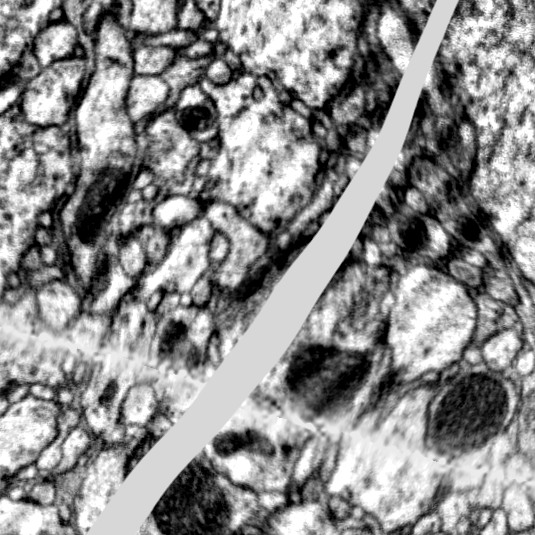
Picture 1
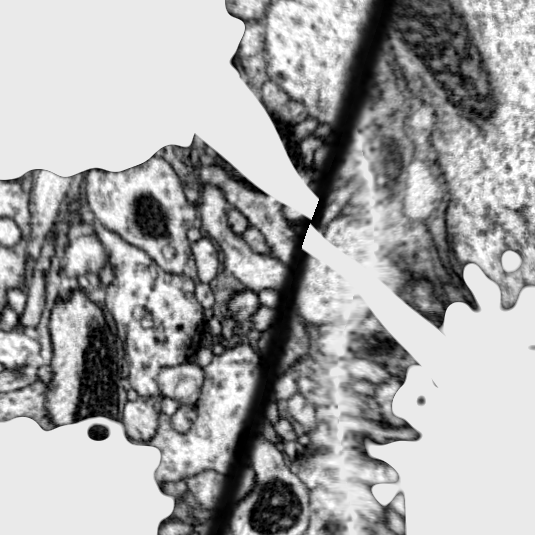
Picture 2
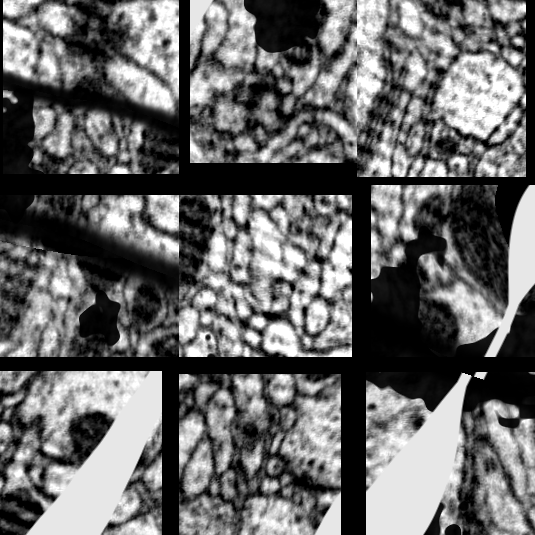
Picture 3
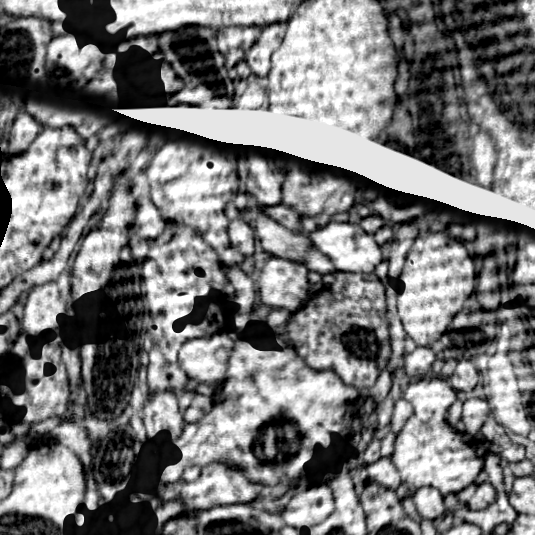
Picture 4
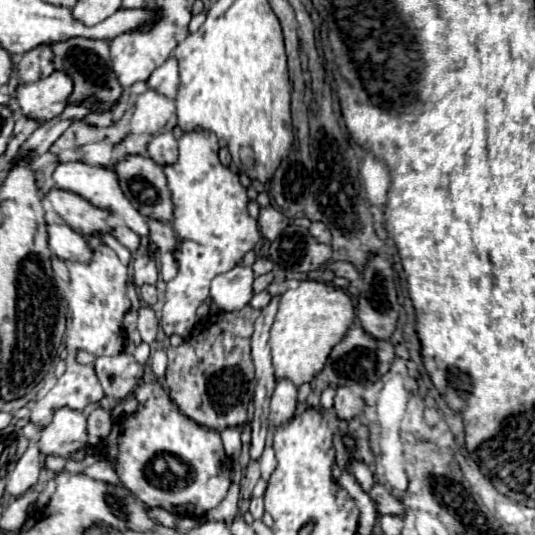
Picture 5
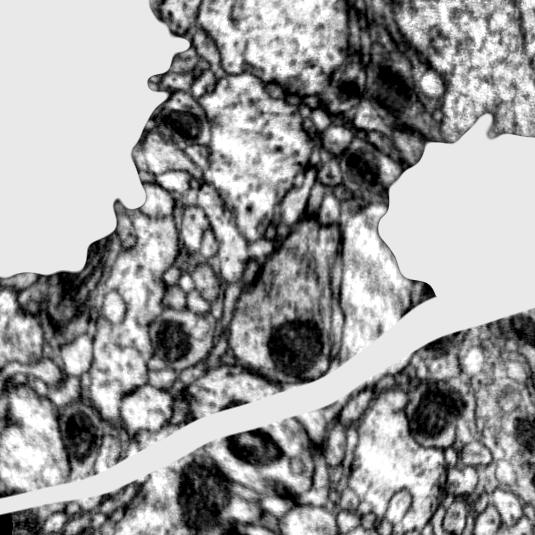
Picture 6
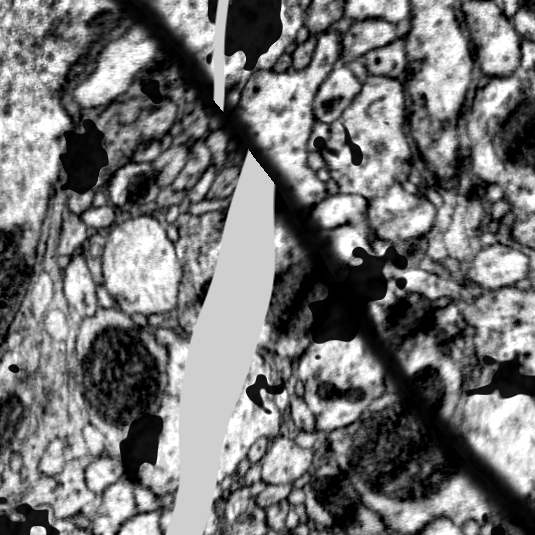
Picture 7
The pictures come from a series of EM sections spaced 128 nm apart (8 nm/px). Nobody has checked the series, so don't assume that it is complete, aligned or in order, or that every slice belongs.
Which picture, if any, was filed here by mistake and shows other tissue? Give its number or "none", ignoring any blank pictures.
none

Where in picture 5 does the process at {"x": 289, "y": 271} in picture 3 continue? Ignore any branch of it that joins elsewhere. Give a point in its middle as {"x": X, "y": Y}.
{"x": 346, "y": 403}

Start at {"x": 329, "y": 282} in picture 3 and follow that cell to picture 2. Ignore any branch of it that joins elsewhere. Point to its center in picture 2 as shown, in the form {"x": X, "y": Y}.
{"x": 301, "y": 409}

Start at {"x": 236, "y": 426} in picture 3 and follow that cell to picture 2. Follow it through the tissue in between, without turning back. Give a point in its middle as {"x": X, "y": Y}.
{"x": 238, "y": 224}

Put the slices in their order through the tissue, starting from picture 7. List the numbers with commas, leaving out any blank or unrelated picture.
7, 1, 6, 5, 4, 2, 3

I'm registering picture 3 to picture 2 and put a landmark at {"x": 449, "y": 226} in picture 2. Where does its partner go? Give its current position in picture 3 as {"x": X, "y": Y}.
{"x": 388, "y": 52}

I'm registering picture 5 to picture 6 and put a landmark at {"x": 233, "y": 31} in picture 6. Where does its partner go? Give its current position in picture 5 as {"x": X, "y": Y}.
{"x": 192, "y": 77}

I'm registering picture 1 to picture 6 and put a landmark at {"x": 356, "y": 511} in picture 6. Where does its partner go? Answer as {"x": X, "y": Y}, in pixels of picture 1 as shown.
{"x": 340, "y": 509}

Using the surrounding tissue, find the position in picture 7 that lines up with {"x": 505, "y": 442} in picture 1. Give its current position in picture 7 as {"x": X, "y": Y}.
{"x": 82, "y": 420}

